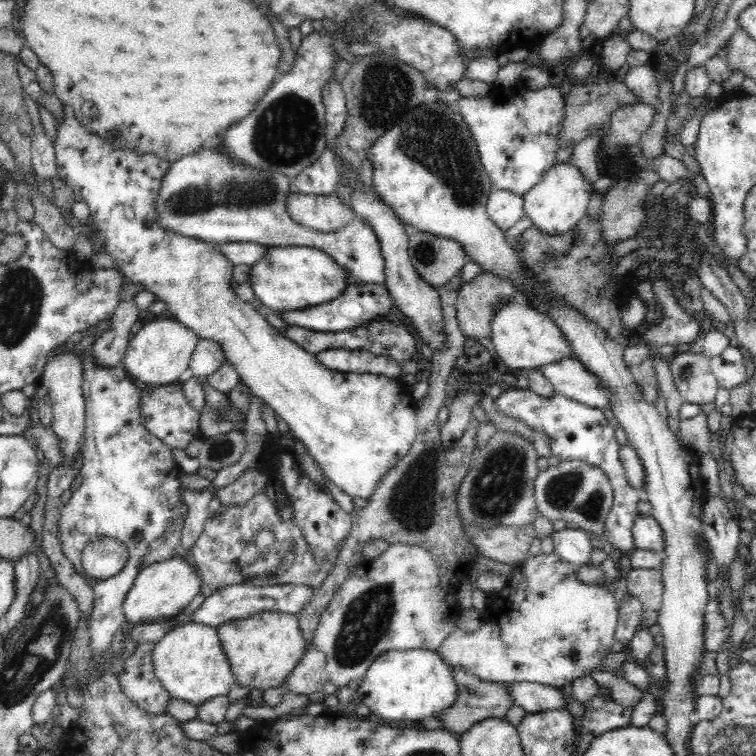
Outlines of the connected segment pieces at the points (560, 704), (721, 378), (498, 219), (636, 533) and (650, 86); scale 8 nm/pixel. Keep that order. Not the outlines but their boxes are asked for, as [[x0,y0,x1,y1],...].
[[509,682,568,713],[708,344,747,390],[487,189,523,231],[632,513,664,553],[622,65,659,110]]

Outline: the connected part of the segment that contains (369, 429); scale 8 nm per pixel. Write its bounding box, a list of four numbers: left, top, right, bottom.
[54,106,417,500]

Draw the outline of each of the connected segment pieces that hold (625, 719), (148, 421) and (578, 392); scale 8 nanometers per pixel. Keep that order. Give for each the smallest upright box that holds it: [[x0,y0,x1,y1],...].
[[582,688,633,737],[141,385,202,451],[532,356,609,409]]

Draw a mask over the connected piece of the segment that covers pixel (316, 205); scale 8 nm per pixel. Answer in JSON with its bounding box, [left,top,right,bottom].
[287,192,356,233]

